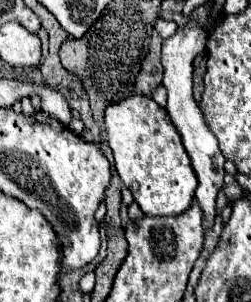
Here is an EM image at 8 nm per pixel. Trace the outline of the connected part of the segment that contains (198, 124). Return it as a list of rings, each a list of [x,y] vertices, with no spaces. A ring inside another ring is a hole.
[[[186,25],[184,29],[178,29],[176,35],[172,35],[170,39],[164,41],[162,45],[162,67],[164,67],[164,87],[168,91],[168,105],[166,111],[172,119],[172,123],[176,125],[184,149],[192,161],[192,169],[198,177],[198,187],[196,187],[196,199],[204,211],[204,231],[208,231],[212,227],[214,215],[216,215],[216,195],[218,189],[222,187],[222,179],[224,179],[224,157],[218,149],[218,141],[216,137],[208,131],[202,111],[196,105],[194,97],[192,97],[192,61],[196,55],[200,55],[206,49],[206,31],[202,27],[196,25]]]

